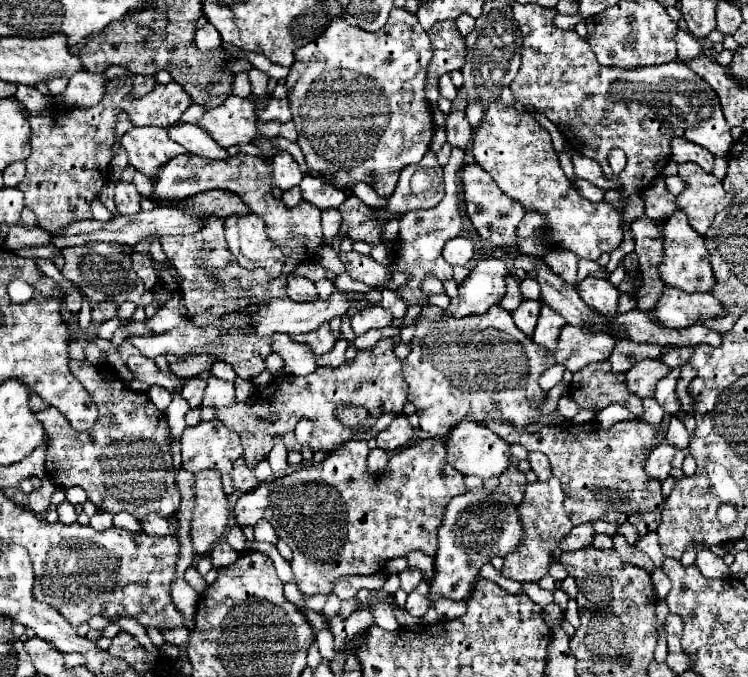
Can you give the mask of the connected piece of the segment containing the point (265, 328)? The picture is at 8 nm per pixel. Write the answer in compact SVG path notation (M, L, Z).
M334 290L328 298L318 298L318 300L310 300L310 302L292 302L288 298L284 300L274 300L274 304L270 304L268 308L262 306L262 312L254 312L252 320L254 320L254 332L258 336L270 336L274 332L286 332L286 334L302 334L302 332L312 332L318 330L318 326L322 322L328 322L334 316L344 316L348 312L348 308L352 306L352 302L364 298L364 294L356 294L350 296L344 290Z

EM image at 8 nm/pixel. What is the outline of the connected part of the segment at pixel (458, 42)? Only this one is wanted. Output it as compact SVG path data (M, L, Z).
M454 20L436 22L430 28L430 44L432 44L432 60L428 64L428 76L426 76L426 98L432 106L436 106L438 100L438 78L446 72L460 70L464 66L466 56L466 44L460 32L456 30Z

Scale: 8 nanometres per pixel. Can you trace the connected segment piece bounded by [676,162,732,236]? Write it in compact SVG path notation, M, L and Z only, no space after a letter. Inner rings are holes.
M688 162L678 166L678 176L684 180L686 188L676 196L676 208L686 212L690 226L704 236L714 216L732 204L732 194L724 192L722 182L706 174L698 164Z

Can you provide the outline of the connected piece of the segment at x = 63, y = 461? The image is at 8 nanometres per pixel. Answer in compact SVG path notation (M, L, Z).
M70 360L70 372L78 382L84 384L90 396L98 402L100 418L92 430L76 432L56 408L46 408L36 412L40 424L50 434L50 448L46 456L46 476L60 488L80 486L88 494L88 500L94 502L98 510L104 510L110 514L130 512L138 520L150 512L156 512L162 518L174 516L176 510L180 508L180 492L174 482L176 474L172 468L170 446L168 446L170 428L166 418L162 420L164 414L158 408L154 408L154 404L150 404L150 398L144 392L134 392L126 388L126 384L122 384L114 376L114 370L106 362L92 364L88 360Z

